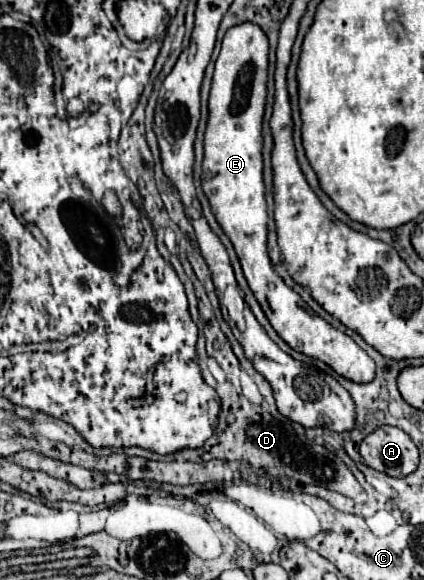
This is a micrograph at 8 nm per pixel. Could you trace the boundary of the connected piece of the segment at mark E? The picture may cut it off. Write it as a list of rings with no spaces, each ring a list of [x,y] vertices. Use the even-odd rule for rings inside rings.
[[[241,23],[225,33],[221,53],[215,61],[215,75],[209,95],[201,185],[217,223],[235,247],[255,299],[259,301],[277,335],[291,349],[327,363],[341,377],[353,383],[369,383],[375,379],[373,359],[349,335],[337,331],[325,319],[307,309],[303,299],[273,271],[267,255],[267,203],[261,159],[261,121],[267,95],[267,53],[267,37],[257,25]]]

